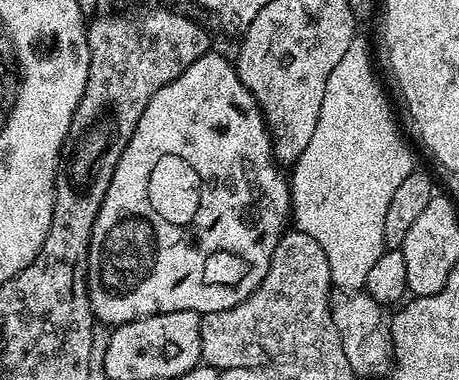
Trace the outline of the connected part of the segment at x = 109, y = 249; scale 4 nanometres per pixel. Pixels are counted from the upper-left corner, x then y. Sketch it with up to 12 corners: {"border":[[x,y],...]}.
{"border":[[234,62],[147,103],[89,244],[94,318],[227,311],[291,221]]}

